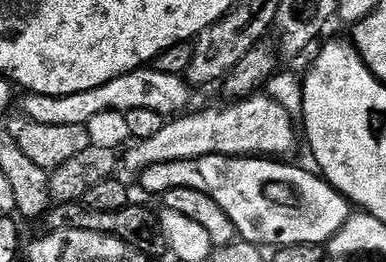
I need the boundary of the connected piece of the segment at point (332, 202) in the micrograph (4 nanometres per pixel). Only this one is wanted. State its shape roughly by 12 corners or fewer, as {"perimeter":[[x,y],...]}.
{"perimeter":[[200,156],[140,169],[141,188],[203,190],[261,230],[277,186],[313,194],[303,246],[332,241],[351,205],[328,180],[273,158]]}

